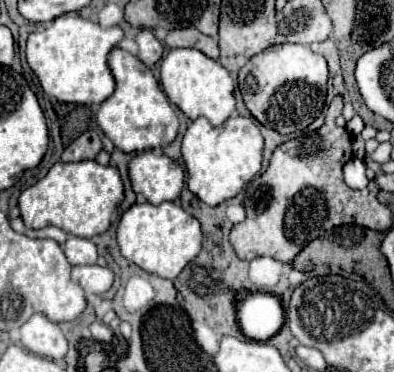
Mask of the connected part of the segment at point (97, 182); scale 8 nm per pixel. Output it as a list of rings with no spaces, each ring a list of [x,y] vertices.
[[[93,159],[79,163],[55,163],[49,173],[19,195],[21,217],[27,227],[61,227],[77,237],[95,237],[109,229],[109,217],[123,199],[123,183],[117,167],[103,167]]]

